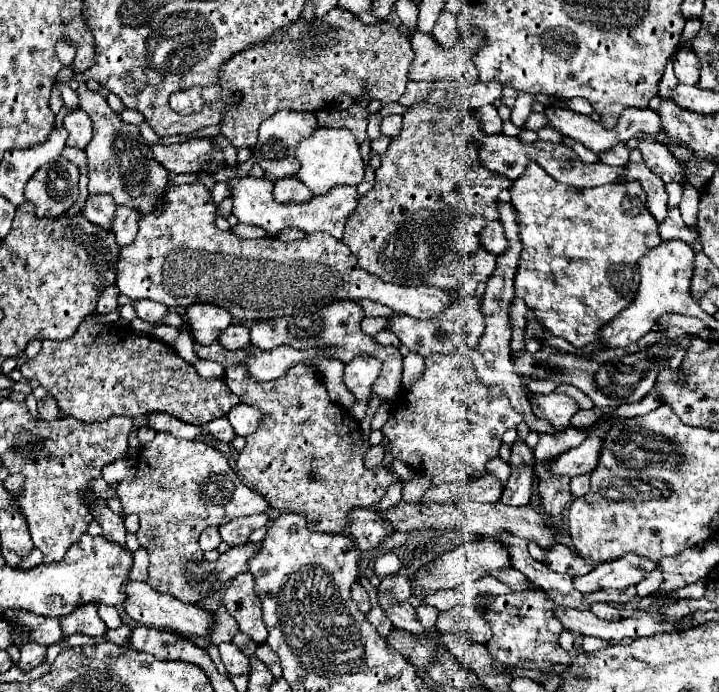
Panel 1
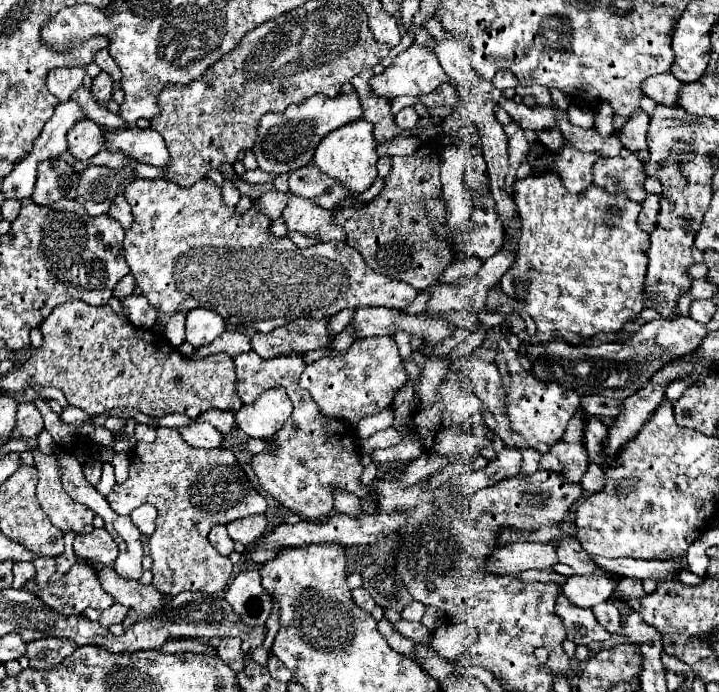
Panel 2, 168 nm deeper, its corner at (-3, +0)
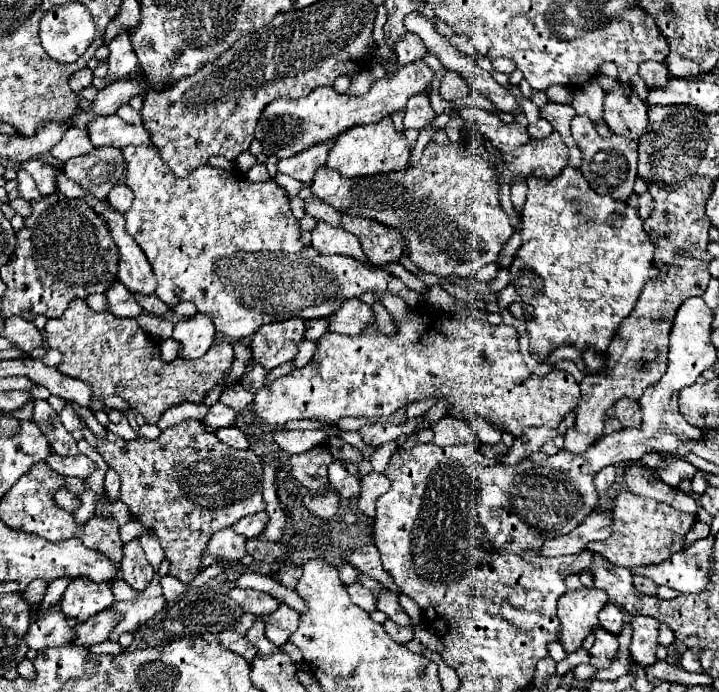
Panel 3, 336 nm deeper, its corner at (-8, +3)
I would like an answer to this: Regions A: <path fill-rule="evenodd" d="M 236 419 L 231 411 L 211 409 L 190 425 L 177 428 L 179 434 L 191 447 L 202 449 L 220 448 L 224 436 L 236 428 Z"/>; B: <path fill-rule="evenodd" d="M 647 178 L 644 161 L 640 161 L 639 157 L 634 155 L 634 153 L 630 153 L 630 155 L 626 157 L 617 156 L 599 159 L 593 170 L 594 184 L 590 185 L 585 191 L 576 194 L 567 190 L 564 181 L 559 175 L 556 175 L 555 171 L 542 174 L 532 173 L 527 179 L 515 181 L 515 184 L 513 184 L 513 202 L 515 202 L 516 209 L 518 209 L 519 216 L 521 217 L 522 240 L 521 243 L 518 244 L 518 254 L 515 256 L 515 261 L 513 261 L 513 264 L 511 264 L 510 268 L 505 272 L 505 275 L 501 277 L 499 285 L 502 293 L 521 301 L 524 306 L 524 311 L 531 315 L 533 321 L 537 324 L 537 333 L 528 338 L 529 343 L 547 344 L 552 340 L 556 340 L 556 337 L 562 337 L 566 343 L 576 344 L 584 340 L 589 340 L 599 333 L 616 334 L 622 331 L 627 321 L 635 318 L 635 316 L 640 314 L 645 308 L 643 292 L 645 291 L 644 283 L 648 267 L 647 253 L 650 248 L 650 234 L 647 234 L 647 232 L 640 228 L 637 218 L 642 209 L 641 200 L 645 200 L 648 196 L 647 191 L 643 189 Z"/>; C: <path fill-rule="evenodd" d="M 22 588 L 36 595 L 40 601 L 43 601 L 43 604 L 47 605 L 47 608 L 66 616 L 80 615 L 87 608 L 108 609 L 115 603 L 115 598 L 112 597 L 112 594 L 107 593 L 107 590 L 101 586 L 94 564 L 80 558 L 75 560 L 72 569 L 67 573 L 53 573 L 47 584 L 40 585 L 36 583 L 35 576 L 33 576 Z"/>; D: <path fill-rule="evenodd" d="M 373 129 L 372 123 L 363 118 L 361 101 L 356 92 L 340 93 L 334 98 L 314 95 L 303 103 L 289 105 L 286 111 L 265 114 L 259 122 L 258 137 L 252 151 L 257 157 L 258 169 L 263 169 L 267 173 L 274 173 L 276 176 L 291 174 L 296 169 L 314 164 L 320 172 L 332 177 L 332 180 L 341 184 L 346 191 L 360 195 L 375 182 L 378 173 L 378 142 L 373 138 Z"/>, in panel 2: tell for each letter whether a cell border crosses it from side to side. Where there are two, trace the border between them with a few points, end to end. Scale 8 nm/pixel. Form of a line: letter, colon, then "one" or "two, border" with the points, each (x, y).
A: two, border (195, 421), (211, 424), (223, 436)
B: two, border (593, 184), (609, 192), (617, 193), (623, 191), (632, 200), (640, 200)
C: one
D: two, border (362, 117), (331, 130), (318, 143), (312, 156), (312, 163)

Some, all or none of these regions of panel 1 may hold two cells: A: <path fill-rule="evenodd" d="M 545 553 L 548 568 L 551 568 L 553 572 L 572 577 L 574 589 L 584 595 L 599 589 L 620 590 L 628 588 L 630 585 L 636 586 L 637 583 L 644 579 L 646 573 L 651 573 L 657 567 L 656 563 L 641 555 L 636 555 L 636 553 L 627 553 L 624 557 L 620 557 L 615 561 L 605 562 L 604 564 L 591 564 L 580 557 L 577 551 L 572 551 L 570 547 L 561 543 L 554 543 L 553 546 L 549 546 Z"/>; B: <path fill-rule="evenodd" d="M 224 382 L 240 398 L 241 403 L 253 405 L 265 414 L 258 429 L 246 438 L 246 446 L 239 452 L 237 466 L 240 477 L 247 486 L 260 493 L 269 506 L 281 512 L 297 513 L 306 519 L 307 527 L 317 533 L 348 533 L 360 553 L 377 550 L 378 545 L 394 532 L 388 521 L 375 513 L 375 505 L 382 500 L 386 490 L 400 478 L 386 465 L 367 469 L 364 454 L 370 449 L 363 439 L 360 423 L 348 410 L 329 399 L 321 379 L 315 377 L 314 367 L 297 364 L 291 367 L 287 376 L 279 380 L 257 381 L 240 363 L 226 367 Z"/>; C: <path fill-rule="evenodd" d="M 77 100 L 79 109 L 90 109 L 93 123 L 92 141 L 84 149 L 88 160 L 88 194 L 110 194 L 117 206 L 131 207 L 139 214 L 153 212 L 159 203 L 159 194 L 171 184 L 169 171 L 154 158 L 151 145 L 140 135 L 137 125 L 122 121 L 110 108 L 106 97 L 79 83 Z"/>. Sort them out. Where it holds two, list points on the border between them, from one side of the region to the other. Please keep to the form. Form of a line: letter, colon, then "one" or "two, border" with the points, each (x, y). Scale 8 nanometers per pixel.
A: two, border (597, 565), (582, 575), (572, 578)
B: two, border (373, 509), (370, 507), (353, 508), (346, 517), (347, 531)
C: one

